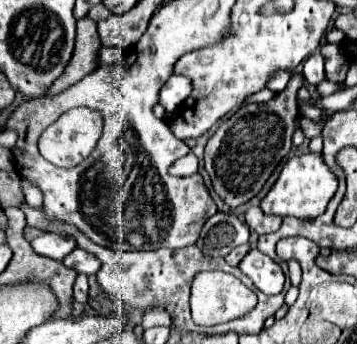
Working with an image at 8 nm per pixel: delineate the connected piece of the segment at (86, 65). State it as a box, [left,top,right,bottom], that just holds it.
[49,17,101,95]

